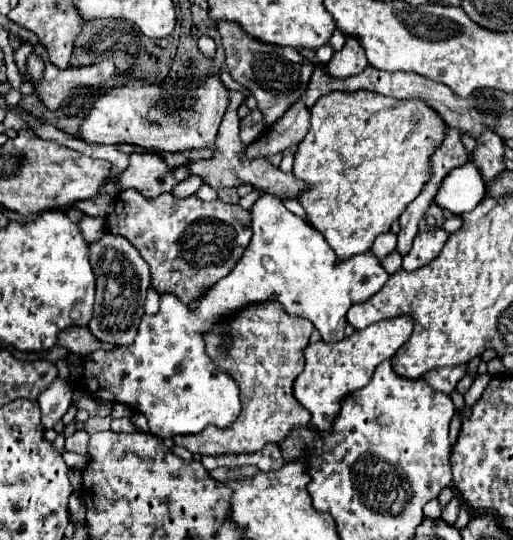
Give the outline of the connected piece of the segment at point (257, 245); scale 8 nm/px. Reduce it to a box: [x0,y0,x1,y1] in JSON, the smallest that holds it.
[81,196,389,438]

